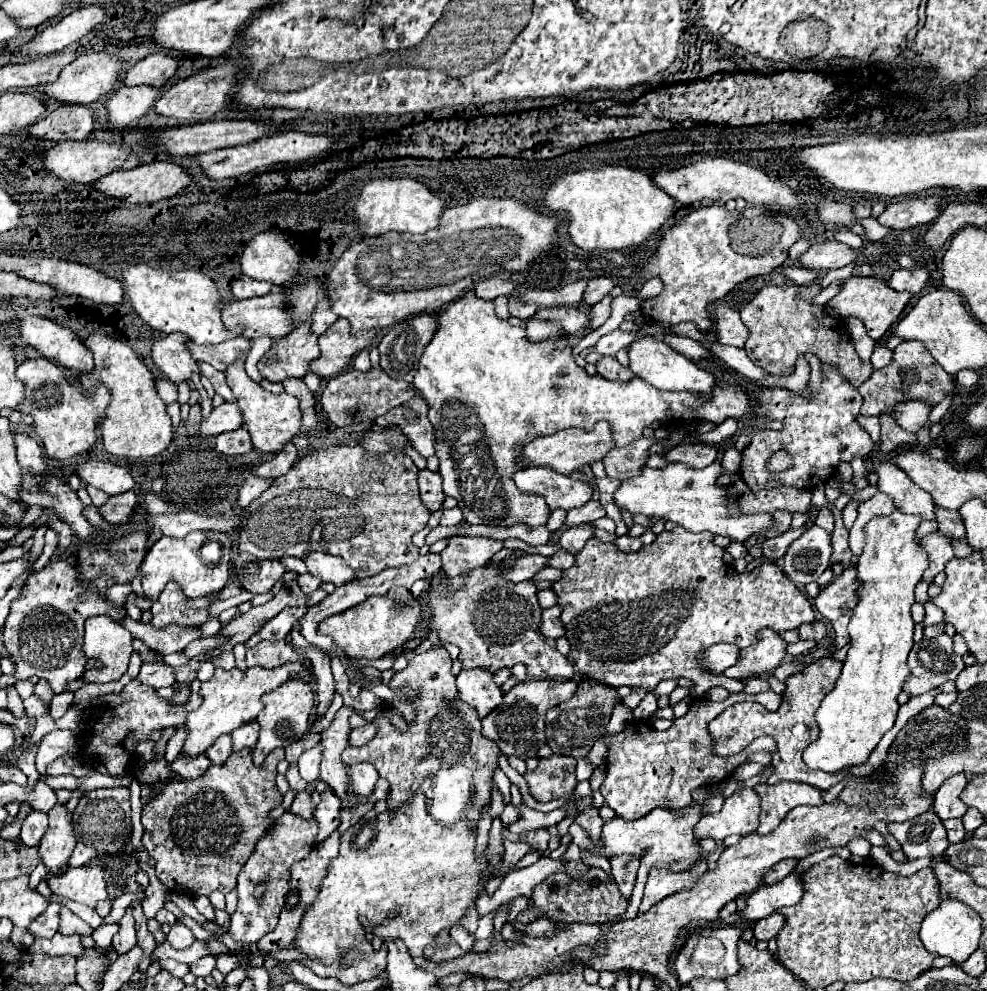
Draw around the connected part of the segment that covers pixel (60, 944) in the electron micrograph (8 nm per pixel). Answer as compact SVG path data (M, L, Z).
M55 934L53 938L45 940L45 938L39 938L31 944L29 948L31 952L45 952L49 956L61 956L61 954L71 954L71 956L83 956L85 952L85 946L81 944L81 936L63 936L63 934Z

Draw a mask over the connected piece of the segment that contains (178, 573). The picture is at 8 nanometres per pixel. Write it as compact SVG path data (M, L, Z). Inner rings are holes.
M191 532L185 538L169 538L161 536L151 550L147 552L143 564L141 564L141 576L143 576L143 592L145 598L157 600L157 596L163 592L167 582L177 582L187 598L201 598L207 594L213 594L221 590L227 580L229 580L229 552L231 552L231 542L223 532ZM207 542L219 542L223 550L223 558L215 566L205 566L201 558L201 548Z

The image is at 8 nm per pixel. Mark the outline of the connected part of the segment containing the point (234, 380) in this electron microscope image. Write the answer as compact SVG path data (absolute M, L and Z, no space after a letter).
M237 360L235 364L231 364L225 372L227 376L227 384L231 386L233 394L237 396L237 404L243 410L243 418L245 418L245 426L251 434L251 442L253 448L261 450L261 452L281 452L301 430L301 418L303 412L299 408L299 400L295 396L289 396L287 392L283 392L281 396L275 396L267 390L263 390L259 384L255 384L247 372L245 372L245 360Z

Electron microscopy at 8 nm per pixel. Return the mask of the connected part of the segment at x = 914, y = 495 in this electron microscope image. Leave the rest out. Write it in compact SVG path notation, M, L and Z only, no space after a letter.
M883 462L875 468L875 472L879 476L879 492L889 494L901 512L917 514L923 520L935 520L935 504L931 496L913 484L913 480L899 466L893 462Z

